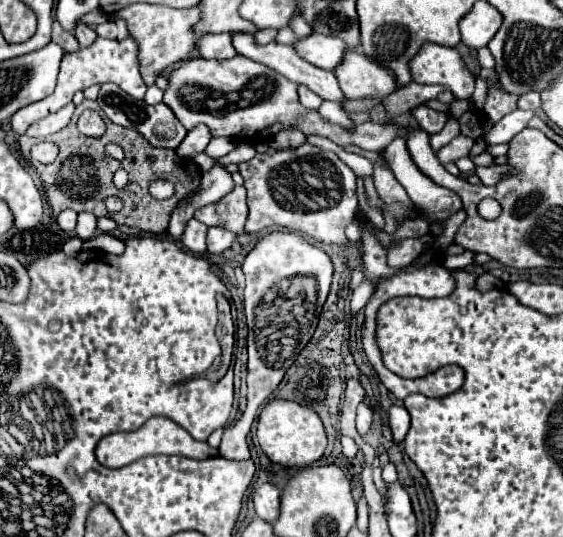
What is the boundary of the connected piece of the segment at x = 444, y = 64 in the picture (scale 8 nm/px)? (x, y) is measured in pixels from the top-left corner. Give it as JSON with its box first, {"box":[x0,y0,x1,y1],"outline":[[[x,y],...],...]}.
{"box":[409,43,475,99],"outline":[[[425,43],[419,55],[415,55],[409,65],[415,83],[437,83],[447,87],[457,99],[471,99],[475,77],[457,49],[449,49],[437,43]]]}

